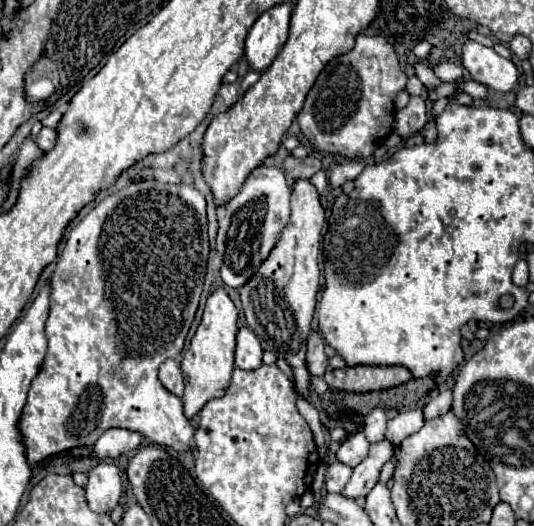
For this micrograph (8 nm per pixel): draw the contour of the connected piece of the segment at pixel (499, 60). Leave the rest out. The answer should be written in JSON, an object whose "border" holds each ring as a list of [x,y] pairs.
{"border":[[[466,40],[462,46],[462,66],[470,72],[472,80],[496,92],[510,92],[518,82],[518,70],[512,60],[472,40]]]}

